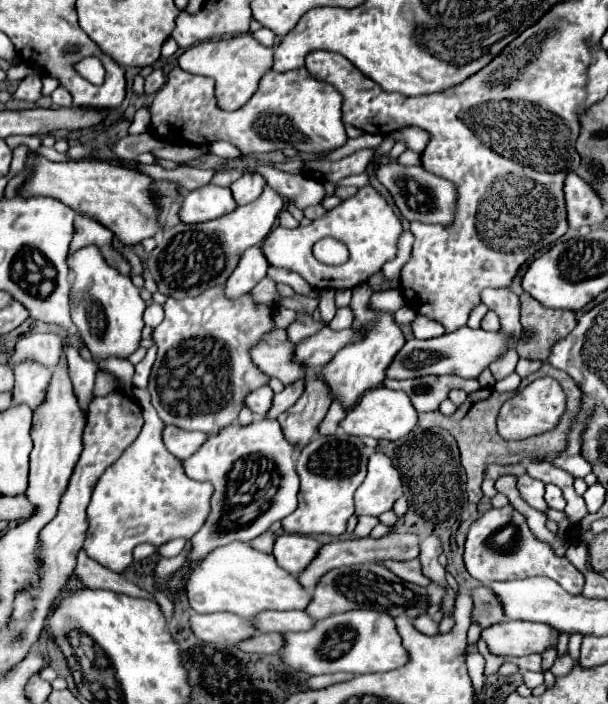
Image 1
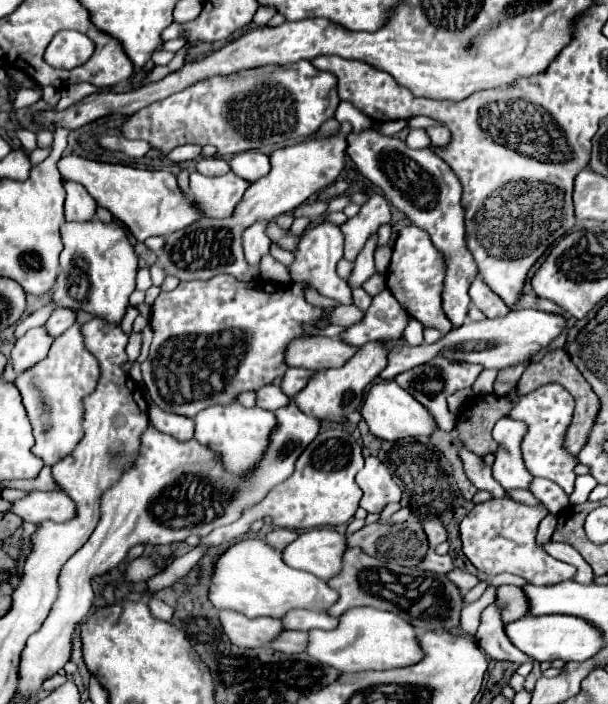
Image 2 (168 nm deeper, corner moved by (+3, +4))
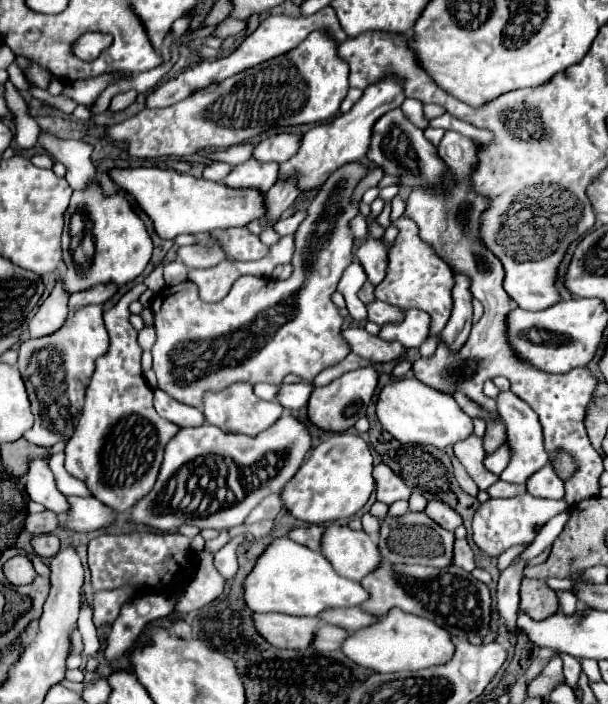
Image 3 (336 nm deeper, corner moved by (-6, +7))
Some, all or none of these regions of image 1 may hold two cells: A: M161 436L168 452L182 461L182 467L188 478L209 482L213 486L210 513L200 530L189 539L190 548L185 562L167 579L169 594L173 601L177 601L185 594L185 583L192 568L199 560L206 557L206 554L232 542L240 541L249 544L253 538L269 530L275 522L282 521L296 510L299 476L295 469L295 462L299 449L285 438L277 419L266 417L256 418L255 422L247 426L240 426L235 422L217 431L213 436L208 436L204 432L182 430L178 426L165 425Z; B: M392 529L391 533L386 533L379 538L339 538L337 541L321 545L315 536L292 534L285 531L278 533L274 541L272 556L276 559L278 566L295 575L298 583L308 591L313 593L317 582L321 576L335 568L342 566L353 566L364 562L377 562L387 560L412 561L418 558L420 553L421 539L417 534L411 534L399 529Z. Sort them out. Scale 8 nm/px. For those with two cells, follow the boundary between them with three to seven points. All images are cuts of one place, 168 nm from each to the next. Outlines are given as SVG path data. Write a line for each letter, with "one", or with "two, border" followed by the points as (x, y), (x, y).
A: two, border (209, 436), (198, 449), (182, 461)
B: two, border (321, 545), (307, 566), (295, 575)

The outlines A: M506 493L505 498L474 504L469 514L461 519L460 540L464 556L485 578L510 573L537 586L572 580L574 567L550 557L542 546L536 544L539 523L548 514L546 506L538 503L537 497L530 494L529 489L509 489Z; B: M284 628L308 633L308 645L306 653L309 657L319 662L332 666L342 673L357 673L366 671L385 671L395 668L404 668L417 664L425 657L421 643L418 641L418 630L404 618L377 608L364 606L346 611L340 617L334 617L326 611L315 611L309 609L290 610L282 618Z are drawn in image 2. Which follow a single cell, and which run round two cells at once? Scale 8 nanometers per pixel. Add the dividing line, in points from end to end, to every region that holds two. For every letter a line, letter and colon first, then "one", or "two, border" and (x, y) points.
A: two, border (507, 497), (522, 503), (538, 503)
B: two, border (338, 617), (337, 625), (332, 629), (315, 628), (308, 633)

